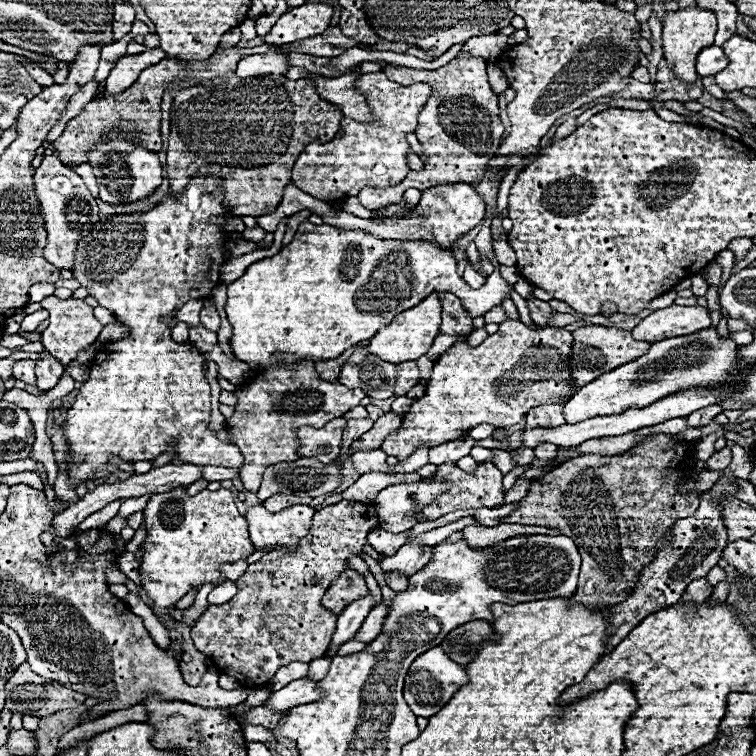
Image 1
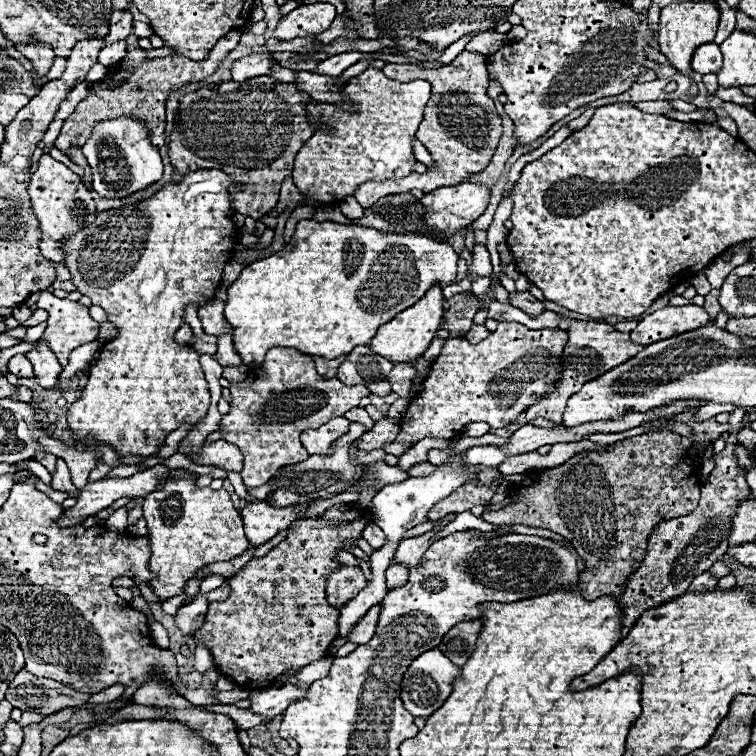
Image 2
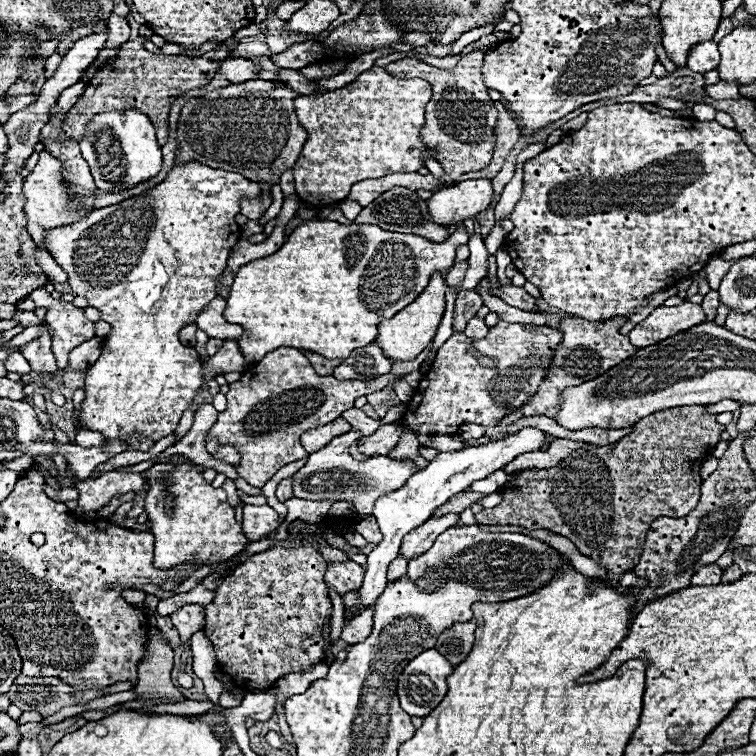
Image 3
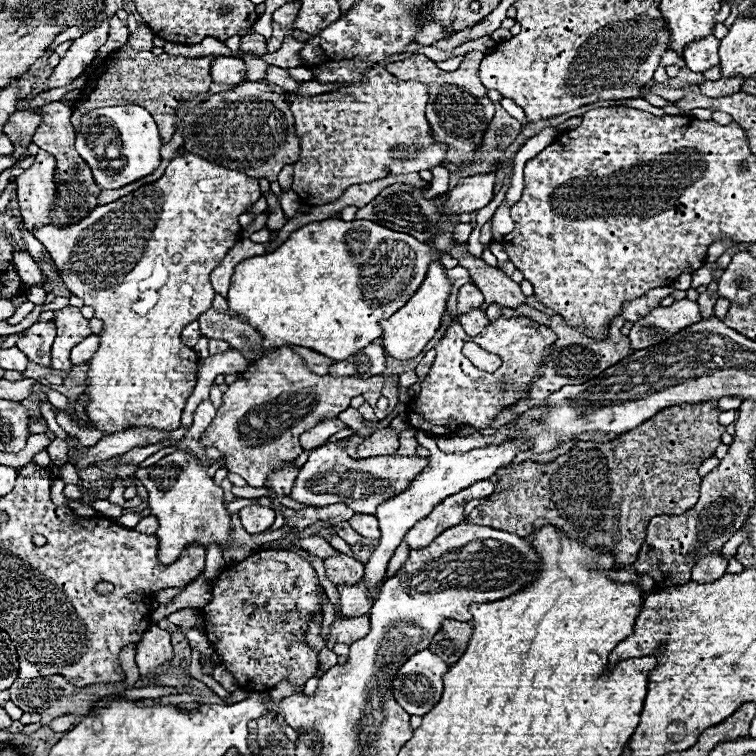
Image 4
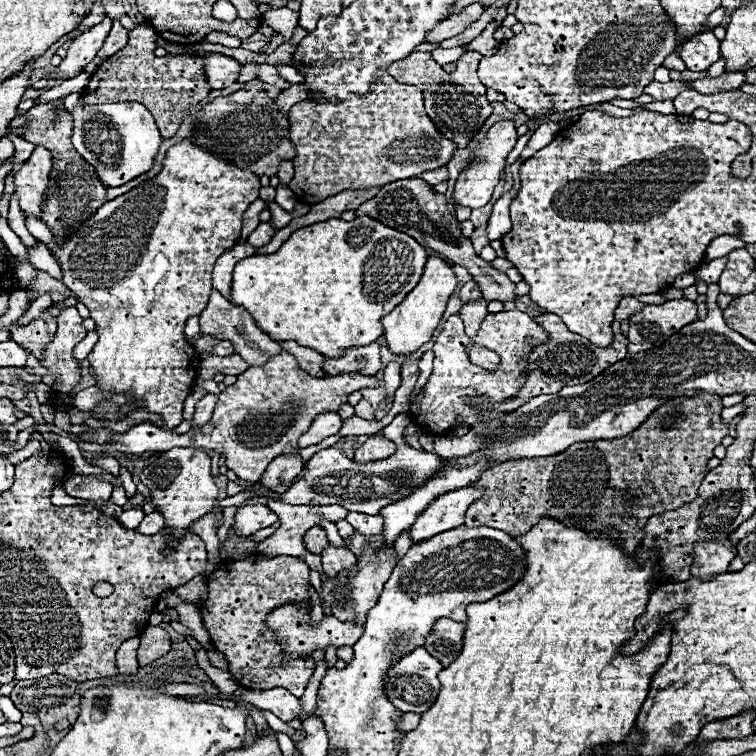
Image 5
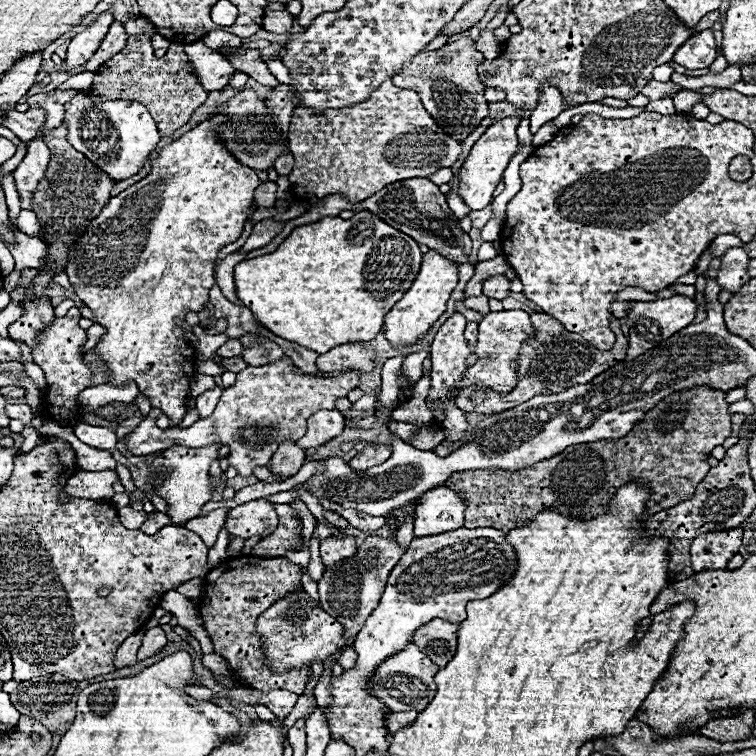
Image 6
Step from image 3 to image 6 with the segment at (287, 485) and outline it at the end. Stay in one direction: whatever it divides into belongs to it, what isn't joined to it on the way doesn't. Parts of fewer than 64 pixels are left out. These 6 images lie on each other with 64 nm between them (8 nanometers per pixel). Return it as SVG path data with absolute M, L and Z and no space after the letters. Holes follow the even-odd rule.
M282 442L280 448L276 450L276 454L272 456L270 472L278 478L290 478L300 470L304 460L306 460L306 456L304 456L302 448L298 448L294 442Z

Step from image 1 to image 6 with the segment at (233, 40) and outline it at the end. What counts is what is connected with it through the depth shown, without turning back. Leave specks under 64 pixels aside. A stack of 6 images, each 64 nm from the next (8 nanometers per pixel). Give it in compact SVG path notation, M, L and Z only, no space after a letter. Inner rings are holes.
M154 32L130 36L126 48L120 54L114 54L104 66L98 68L94 82L88 90L88 96L92 98L92 102L138 100L150 110L152 118L158 124L160 134L172 136L180 126L188 122L192 112L198 106L202 106L208 92L196 78L194 66L184 54L184 46L172 42L168 52L162 58L156 58L152 48L152 36Z

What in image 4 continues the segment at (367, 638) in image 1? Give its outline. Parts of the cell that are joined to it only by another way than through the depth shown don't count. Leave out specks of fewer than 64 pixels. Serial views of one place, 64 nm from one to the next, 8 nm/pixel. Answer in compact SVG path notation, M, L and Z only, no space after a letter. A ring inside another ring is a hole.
M360 616L360 618L346 618L340 622L334 622L330 626L330 638L334 638L336 642L344 642L344 644L352 644L360 638L364 638L370 630L370 618L368 616Z

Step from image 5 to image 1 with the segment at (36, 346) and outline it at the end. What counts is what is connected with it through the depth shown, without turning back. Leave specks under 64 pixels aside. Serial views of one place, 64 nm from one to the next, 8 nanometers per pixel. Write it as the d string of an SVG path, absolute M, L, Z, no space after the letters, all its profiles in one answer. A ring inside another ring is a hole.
M42 352L40 356L42 356L42 360L36 362L36 376L38 376L36 386L38 386L38 390L46 392L46 390L50 390L50 388L54 388L58 384L58 380L64 374L64 368L48 352Z

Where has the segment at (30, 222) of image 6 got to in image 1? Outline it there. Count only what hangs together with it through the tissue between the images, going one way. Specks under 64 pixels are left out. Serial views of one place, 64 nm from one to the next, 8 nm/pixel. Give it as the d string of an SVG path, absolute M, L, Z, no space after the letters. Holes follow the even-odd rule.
M200 176L200 178L192 178L188 182L188 186L184 188L184 192L180 194L178 200L172 198L172 194L162 202L158 204L156 208L152 208L150 212L144 212L144 214L116 214L116 216L108 216L104 220L100 220L94 230L82 238L78 242L78 250L76 250L76 260L74 260L74 278L90 290L90 294L98 300L100 306L108 308L118 322L122 322L124 326L130 328L130 336L124 338L124 340L118 340L118 342L108 342L104 346L104 352L102 354L96 354L94 362L90 364L90 376L88 380L82 384L80 388L80 394L76 396L76 402L70 406L70 410L66 412L66 420L64 420L64 436L66 436L66 442L68 442L68 454L72 456L72 462L74 466L68 470L68 484L72 488L78 488L80 484L88 482L88 480L98 480L98 478L106 478L110 474L116 474L120 472L120 468L108 464L110 456L118 456L120 460L124 462L140 462L140 460L156 460L160 454L166 452L168 444L174 440L174 458L176 460L182 460L182 462L192 462L192 464L200 464L200 466L226 466L226 468L242 468L242 462L244 462L244 456L240 454L238 448L234 448L232 444L224 444L216 438L216 432L208 428L210 424L210 386L208 386L208 380L204 376L204 358L200 356L198 350L192 350L188 344L178 344L170 338L170 328L176 324L176 320L170 320L172 318L172 312L178 310L182 304L186 304L188 300L194 300L194 298L206 298L216 286L218 286L218 280L220 280L220 266L226 262L224 258L224 252L222 252L222 246L224 242L228 240L226 234L220 230L220 226L216 224L210 224L210 218L216 216L216 214L224 214L224 206L222 206L222 192L220 192L220 178L218 176Z

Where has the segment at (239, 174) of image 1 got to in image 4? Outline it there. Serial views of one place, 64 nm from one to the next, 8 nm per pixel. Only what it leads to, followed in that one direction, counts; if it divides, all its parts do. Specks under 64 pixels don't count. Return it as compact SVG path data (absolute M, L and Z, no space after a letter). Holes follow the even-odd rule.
M242 82L232 90L208 96L182 116L182 148L198 154L216 166L244 172L250 178L276 182L282 166L300 158L300 138L296 136L288 92L276 90L268 82Z

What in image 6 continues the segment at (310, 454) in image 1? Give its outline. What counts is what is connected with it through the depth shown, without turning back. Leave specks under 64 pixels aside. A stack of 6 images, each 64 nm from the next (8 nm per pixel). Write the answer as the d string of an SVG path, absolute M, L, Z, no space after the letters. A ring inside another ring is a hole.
M320 410L308 418L308 432L296 442L300 448L316 448L344 432L344 414L338 410Z

